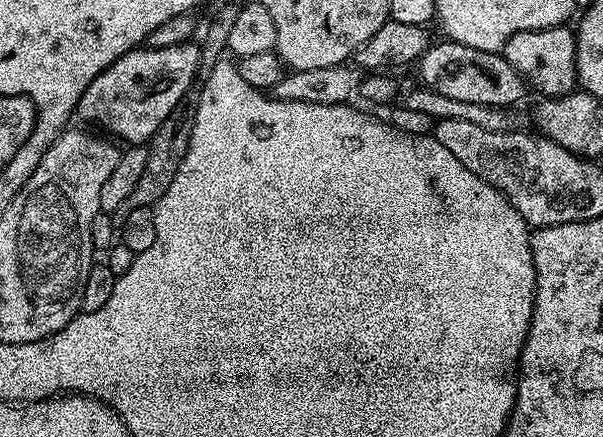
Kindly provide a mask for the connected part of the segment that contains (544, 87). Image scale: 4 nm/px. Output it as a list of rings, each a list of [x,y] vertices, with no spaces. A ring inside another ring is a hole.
[[[559,26],[556,28],[541,28],[540,30],[528,30],[517,32],[508,38],[508,42],[502,47],[501,54],[519,72],[525,83],[531,89],[534,88],[543,97],[563,96],[575,91],[578,84],[578,71],[576,70],[576,42],[577,35]]]

